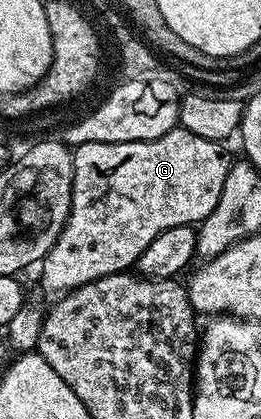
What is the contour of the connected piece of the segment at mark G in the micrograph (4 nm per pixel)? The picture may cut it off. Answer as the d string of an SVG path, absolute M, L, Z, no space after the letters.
M180 125L163 137L142 143L78 143L73 153L73 188L71 209L63 225L63 233L39 264L41 287L52 297L87 285L99 277L129 271L137 258L167 229L179 225L199 225L215 209L223 181L227 181L230 156L225 156L224 146L207 137L195 137Z

